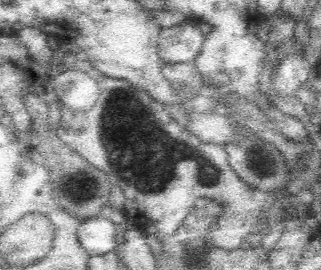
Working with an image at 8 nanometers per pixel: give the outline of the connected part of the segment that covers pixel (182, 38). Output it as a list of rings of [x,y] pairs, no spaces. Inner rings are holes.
[[[187,19],[177,25],[161,29],[158,55],[163,63],[193,62],[205,41],[198,25]]]

